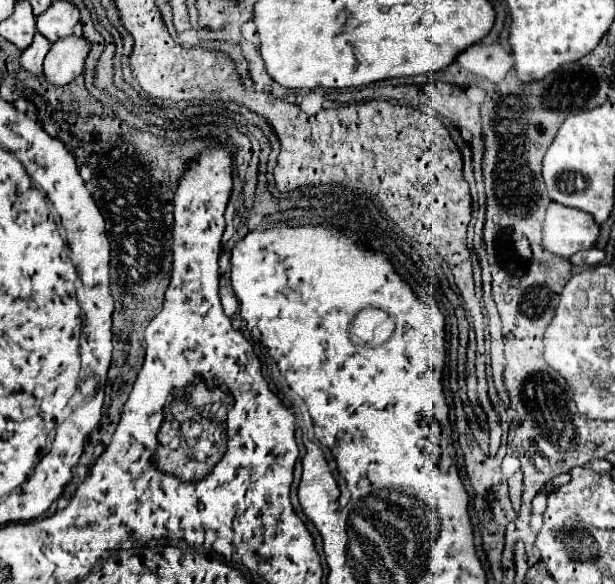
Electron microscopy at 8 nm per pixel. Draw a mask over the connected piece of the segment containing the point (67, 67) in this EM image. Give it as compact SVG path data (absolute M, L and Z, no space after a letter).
M68 35L52 43L44 59L44 75L54 85L66 85L84 71L84 57L88 57L92 43L86 37Z

